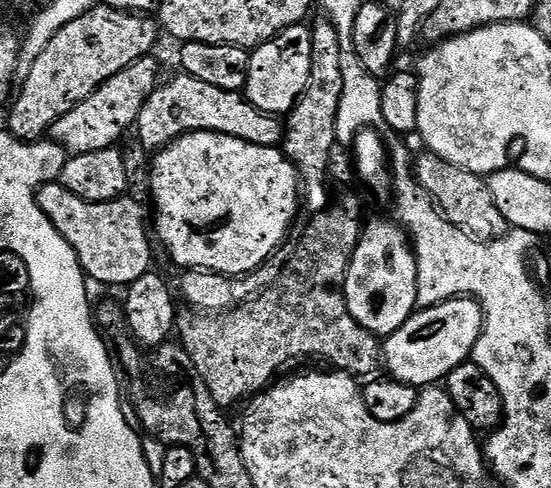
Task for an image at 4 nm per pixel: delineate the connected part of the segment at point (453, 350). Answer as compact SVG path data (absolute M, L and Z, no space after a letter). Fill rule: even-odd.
M457 298L455 300L444 300L440 304L435 304L433 308L420 308L412 313L405 324L394 333L390 333L382 344L382 364L386 369L388 367L387 375L393 380L402 382L403 384L411 384L417 390L423 390L429 386L439 385L441 382L447 381L448 375L452 373L458 366L469 363L474 346L478 342L478 338L484 329L484 311L480 308L480 301L475 298Z

